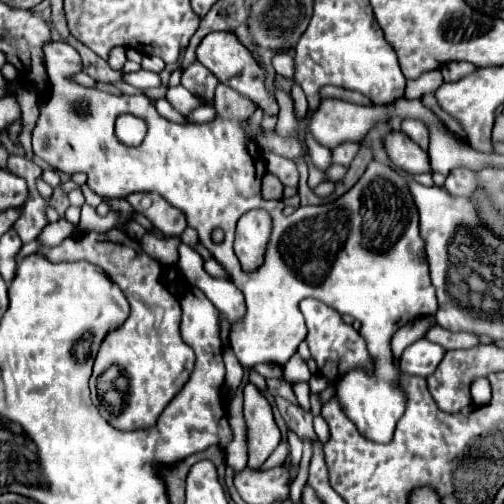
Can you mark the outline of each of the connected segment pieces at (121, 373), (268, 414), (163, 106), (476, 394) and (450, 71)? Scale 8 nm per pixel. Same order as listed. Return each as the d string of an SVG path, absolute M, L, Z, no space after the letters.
M86 232L82 238L66 238L60 246L48 250L48 260L88 260L100 266L126 294L132 312L100 346L90 378L92 402L102 418L118 430L154 426L162 410L180 392L194 370L194 352L180 336L180 302L160 284L162 266L150 258L136 240L100 242L96 232Z
M248 383L243 390L244 420L248 434L248 468L260 468L280 444L280 429L275 423L272 408L260 390Z
M166 98L156 100L156 102L151 102L154 103L154 108L158 110L158 114L160 114L160 116L164 116L166 120L172 120L172 122L184 122L184 124L188 122L188 120L186 120L186 118L184 118L180 112L176 112L176 110L170 106L170 102L168 102Z
M478 378L476 384L470 386L470 392L472 392L474 406L488 404L488 400L490 400L490 382L488 382L488 378Z
M452 62L441 69L444 82L455 82L471 74L477 68L469 62Z

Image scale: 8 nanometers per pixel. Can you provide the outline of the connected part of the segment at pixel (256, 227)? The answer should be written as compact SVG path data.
M252 210L240 218L236 228L234 250L244 272L254 272L264 264L270 232L272 218L266 210Z

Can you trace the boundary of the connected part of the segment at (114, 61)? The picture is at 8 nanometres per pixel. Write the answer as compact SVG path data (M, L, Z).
M114 48L112 52L110 52L110 58L108 58L108 64L110 64L110 68L112 70L122 70L122 66L124 66L124 62L126 62L126 48Z

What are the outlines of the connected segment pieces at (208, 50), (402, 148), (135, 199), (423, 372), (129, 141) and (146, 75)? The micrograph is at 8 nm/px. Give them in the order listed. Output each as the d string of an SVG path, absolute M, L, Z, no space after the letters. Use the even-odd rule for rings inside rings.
M214 32L212 36L206 36L200 42L200 48L196 50L196 56L198 56L198 62L204 64L222 84L228 84L236 92L256 100L256 104L262 108L262 112L266 116L276 116L278 114L276 98L264 84L264 78L266 78L264 68L260 64L256 64L254 56L236 40L236 36L228 36L228 32Z
M392 132L386 136L386 152L396 166L400 166L412 176L422 172L432 172L428 152L422 150L414 140L410 140L402 132Z
M136 192L126 198L138 214L144 214L164 236L180 236L186 230L186 216L156 192Z
M422 338L404 350L402 360L400 360L400 368L406 374L416 374L416 376L426 378L436 370L436 366L444 358L444 354L446 354L444 348Z
M124 114L116 120L116 136L126 146L136 146L146 136L146 122L138 116Z
M138 70L134 74L124 74L124 82L132 84L138 90L148 90L148 88L156 88L160 86L160 74L150 72L150 70Z

